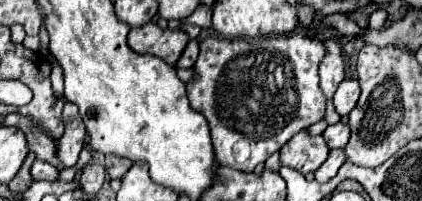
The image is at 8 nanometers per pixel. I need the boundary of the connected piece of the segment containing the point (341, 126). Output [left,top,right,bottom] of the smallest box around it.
[322,122,350,148]

